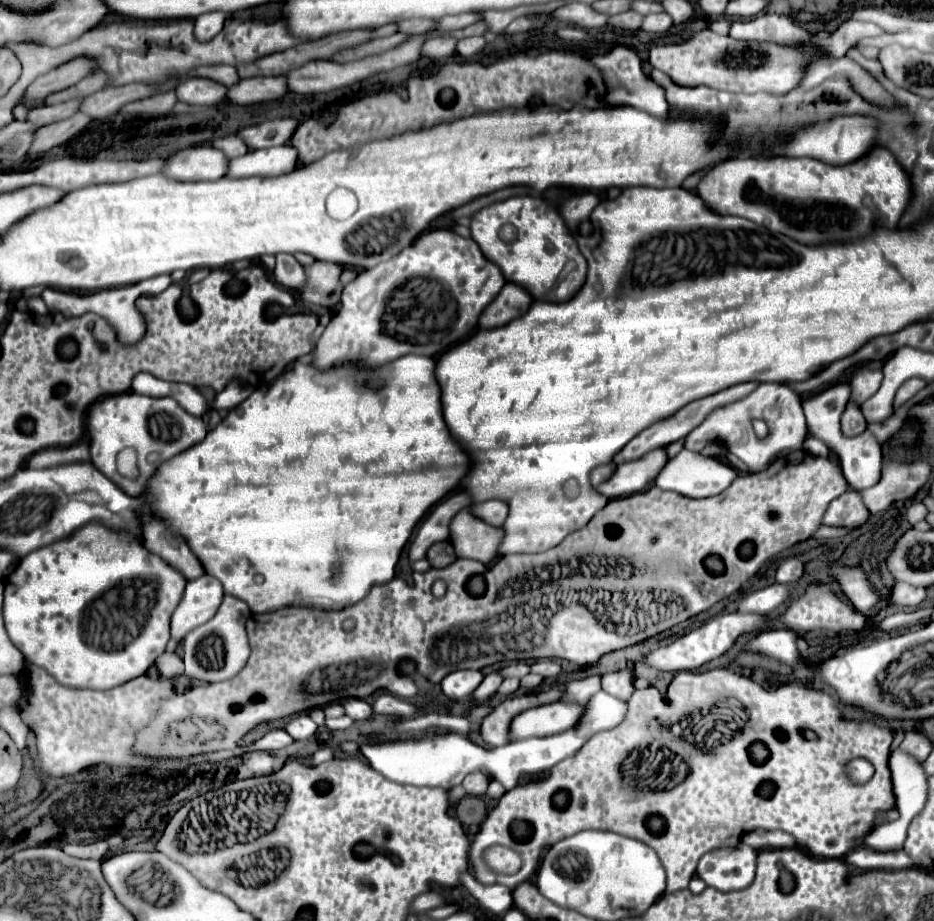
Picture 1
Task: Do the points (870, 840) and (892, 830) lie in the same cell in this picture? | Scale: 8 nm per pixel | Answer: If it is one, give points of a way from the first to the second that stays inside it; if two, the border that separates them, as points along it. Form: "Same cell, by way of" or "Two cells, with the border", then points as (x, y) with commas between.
Same cell, by way of (881, 840)

